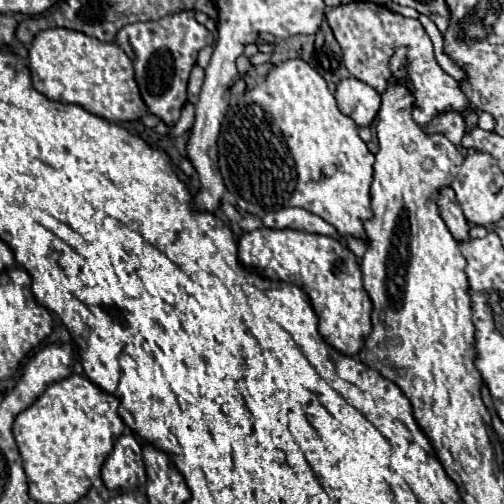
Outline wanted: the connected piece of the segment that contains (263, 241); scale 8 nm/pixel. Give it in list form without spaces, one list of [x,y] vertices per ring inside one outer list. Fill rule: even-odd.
[[[262,227],[240,237],[238,261],[266,279],[300,287],[318,315],[318,331],[322,339],[336,351],[356,357],[364,347],[364,341],[372,331],[372,301],[362,287],[362,273],[356,255],[338,239],[294,229],[278,231]]]

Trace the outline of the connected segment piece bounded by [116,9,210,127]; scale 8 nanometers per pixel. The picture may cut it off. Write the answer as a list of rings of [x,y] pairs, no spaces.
[[[192,9],[166,15],[158,21],[130,23],[116,33],[116,45],[124,49],[128,57],[132,47],[134,75],[140,95],[148,107],[148,113],[156,115],[170,127],[176,125],[176,121],[180,119],[180,111],[186,103],[186,85],[190,71],[196,65],[198,51],[208,41],[210,41],[210,31],[194,19]]]

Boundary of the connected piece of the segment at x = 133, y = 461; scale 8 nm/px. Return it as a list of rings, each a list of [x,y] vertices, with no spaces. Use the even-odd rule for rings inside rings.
[[[122,435],[102,465],[102,481],[108,489],[134,491],[146,485],[142,449],[132,435]]]

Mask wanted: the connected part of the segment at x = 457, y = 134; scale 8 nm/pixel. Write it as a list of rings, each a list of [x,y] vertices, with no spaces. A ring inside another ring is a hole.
[[[446,111],[436,115],[428,125],[424,125],[426,133],[444,133],[454,145],[460,145],[464,133],[464,115],[460,111]]]

